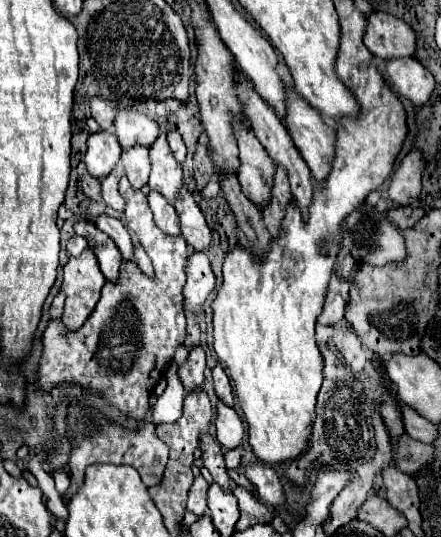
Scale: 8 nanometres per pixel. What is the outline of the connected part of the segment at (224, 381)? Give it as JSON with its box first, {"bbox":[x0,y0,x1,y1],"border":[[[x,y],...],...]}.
{"bbox":[212,365,234,407],"border":[[[216,365],[212,369],[212,377],[214,377],[214,389],[216,389],[216,395],[220,401],[224,401],[226,405],[234,407],[234,395],[232,395],[232,387],[230,387],[230,379],[228,375],[224,373],[224,369],[220,365]]]}

